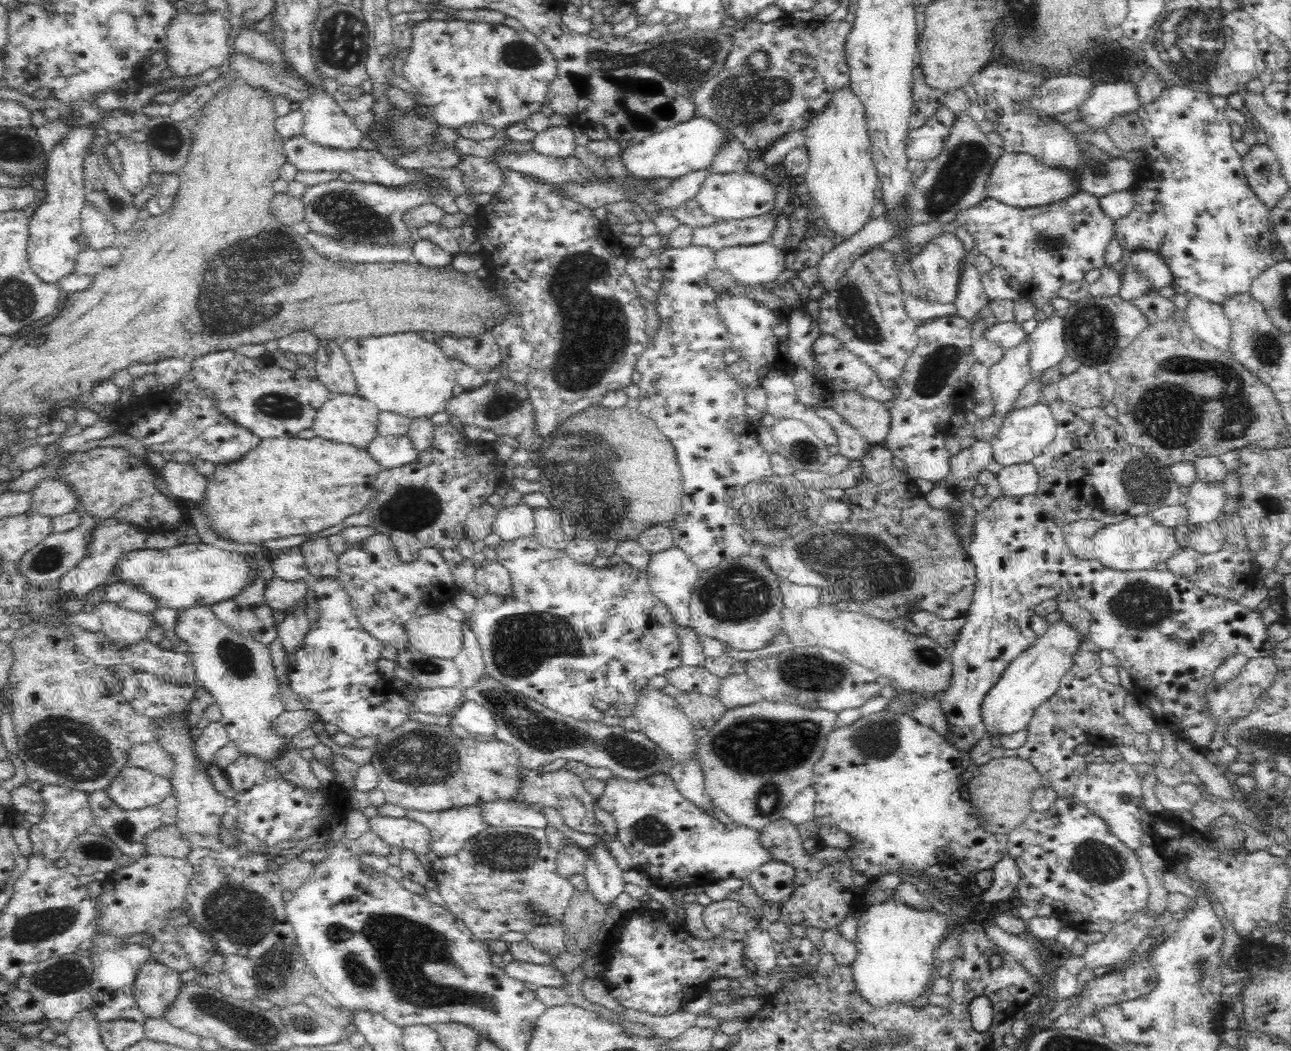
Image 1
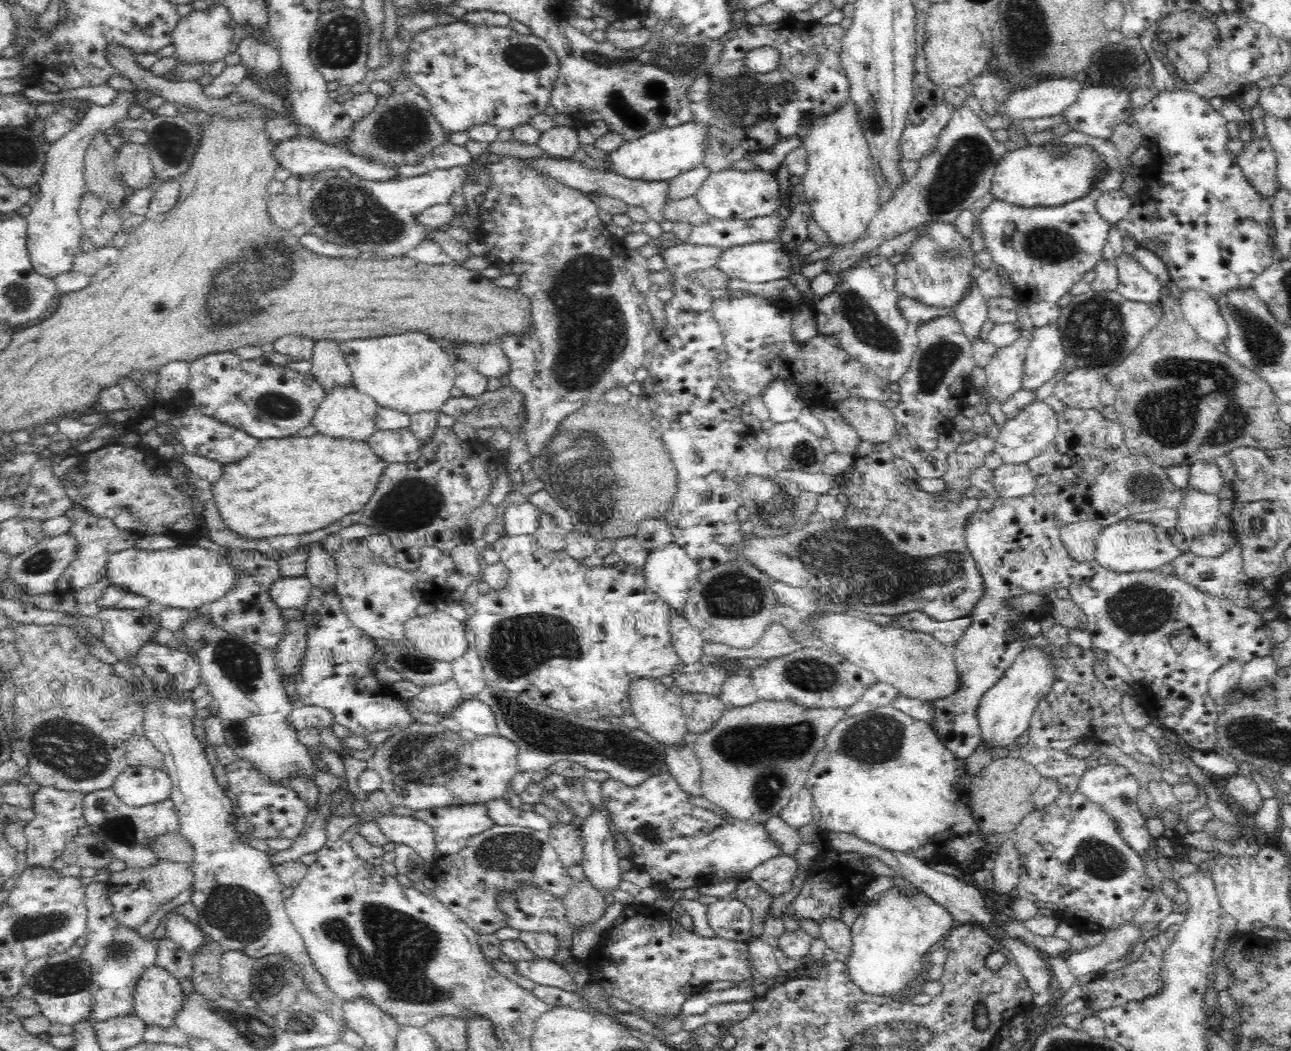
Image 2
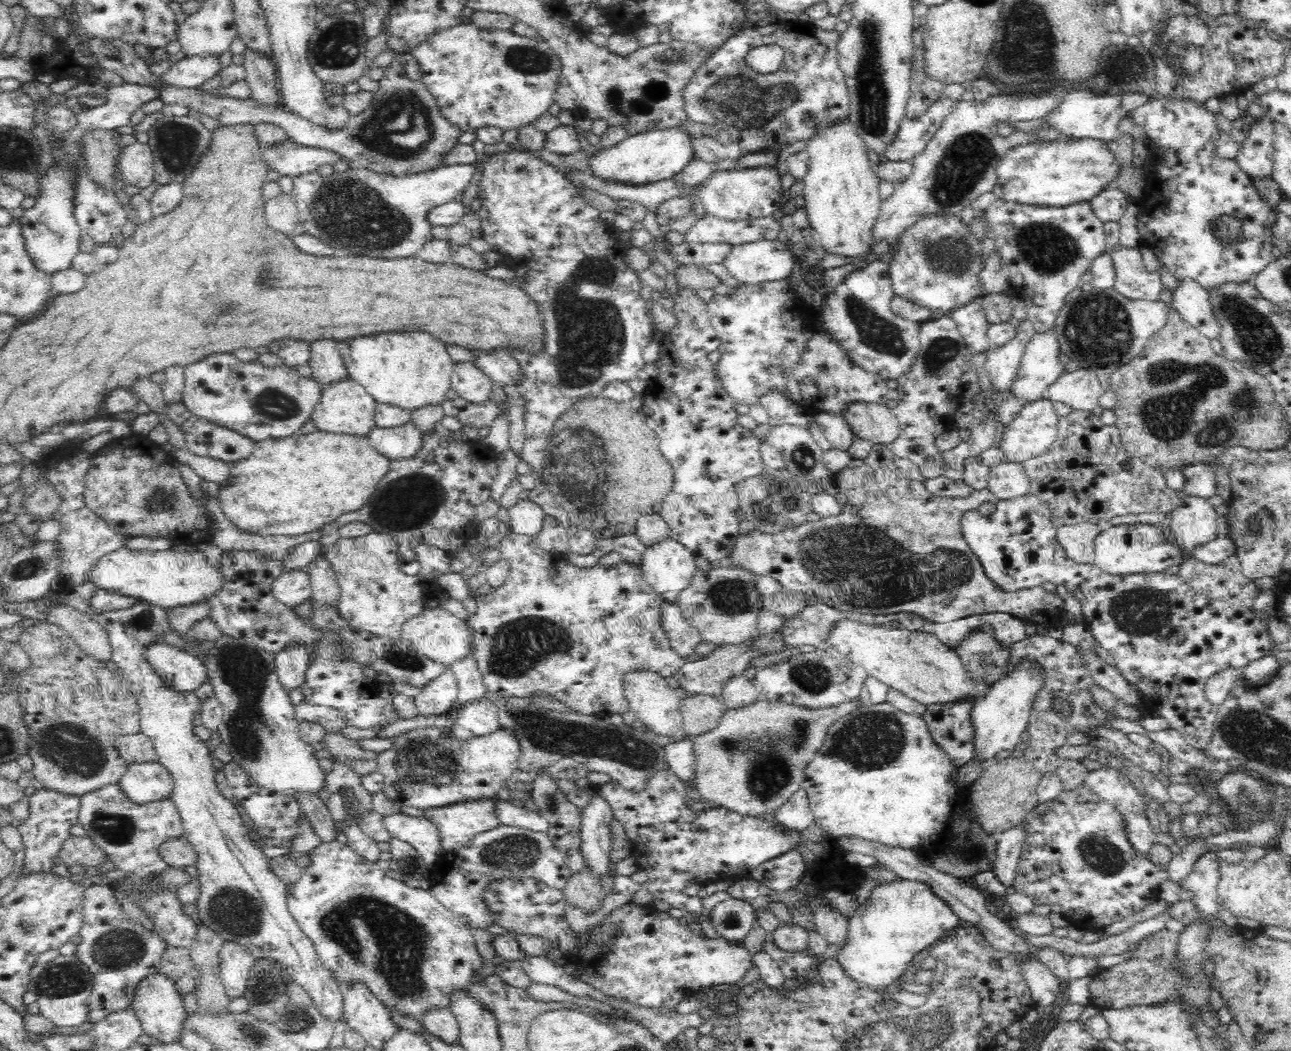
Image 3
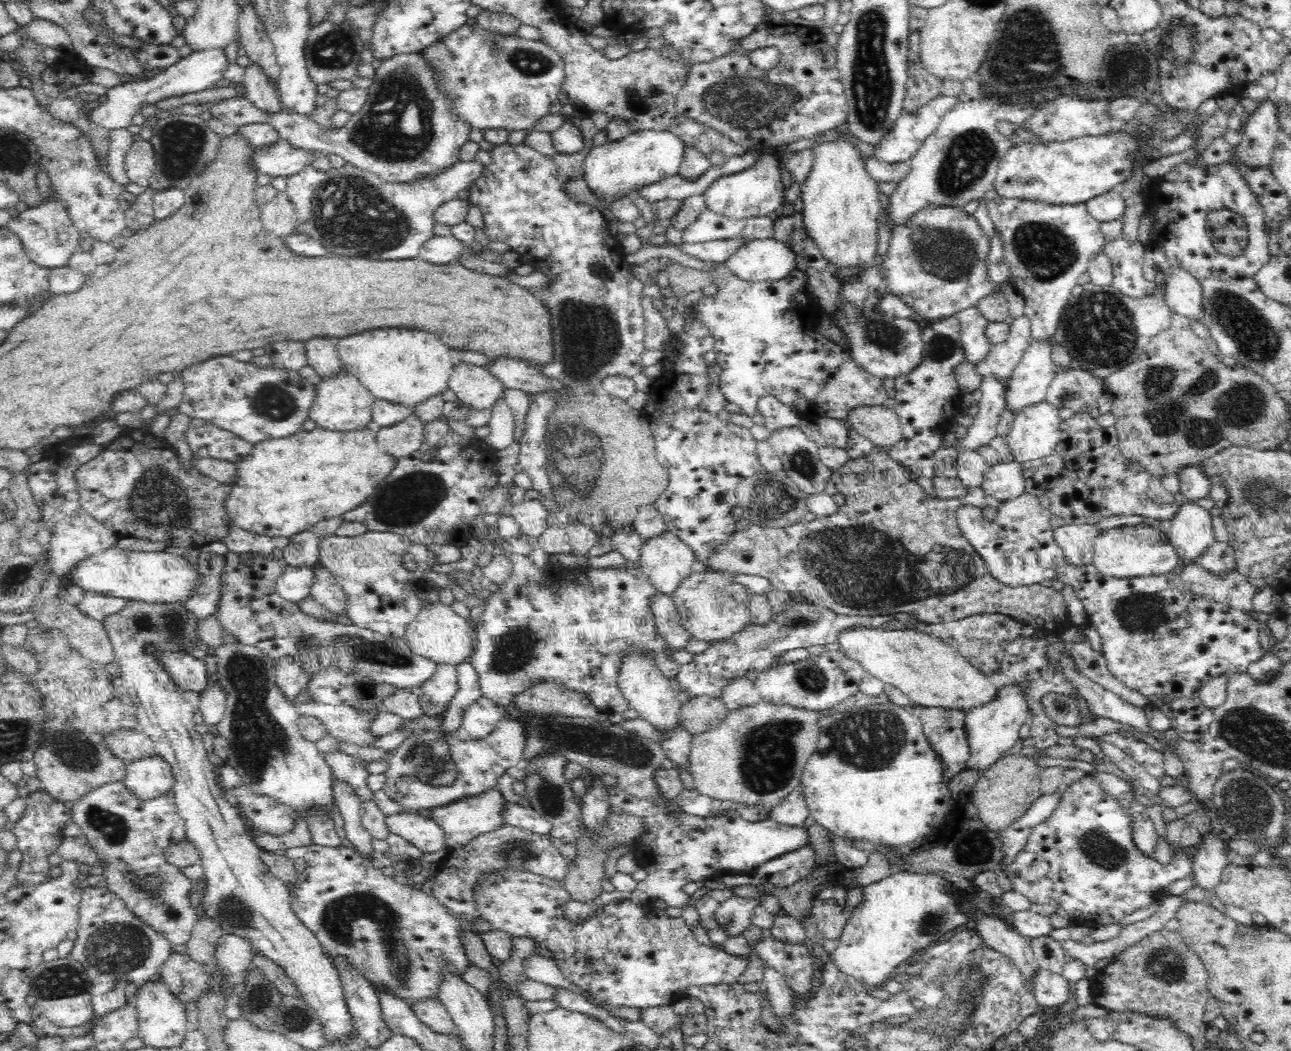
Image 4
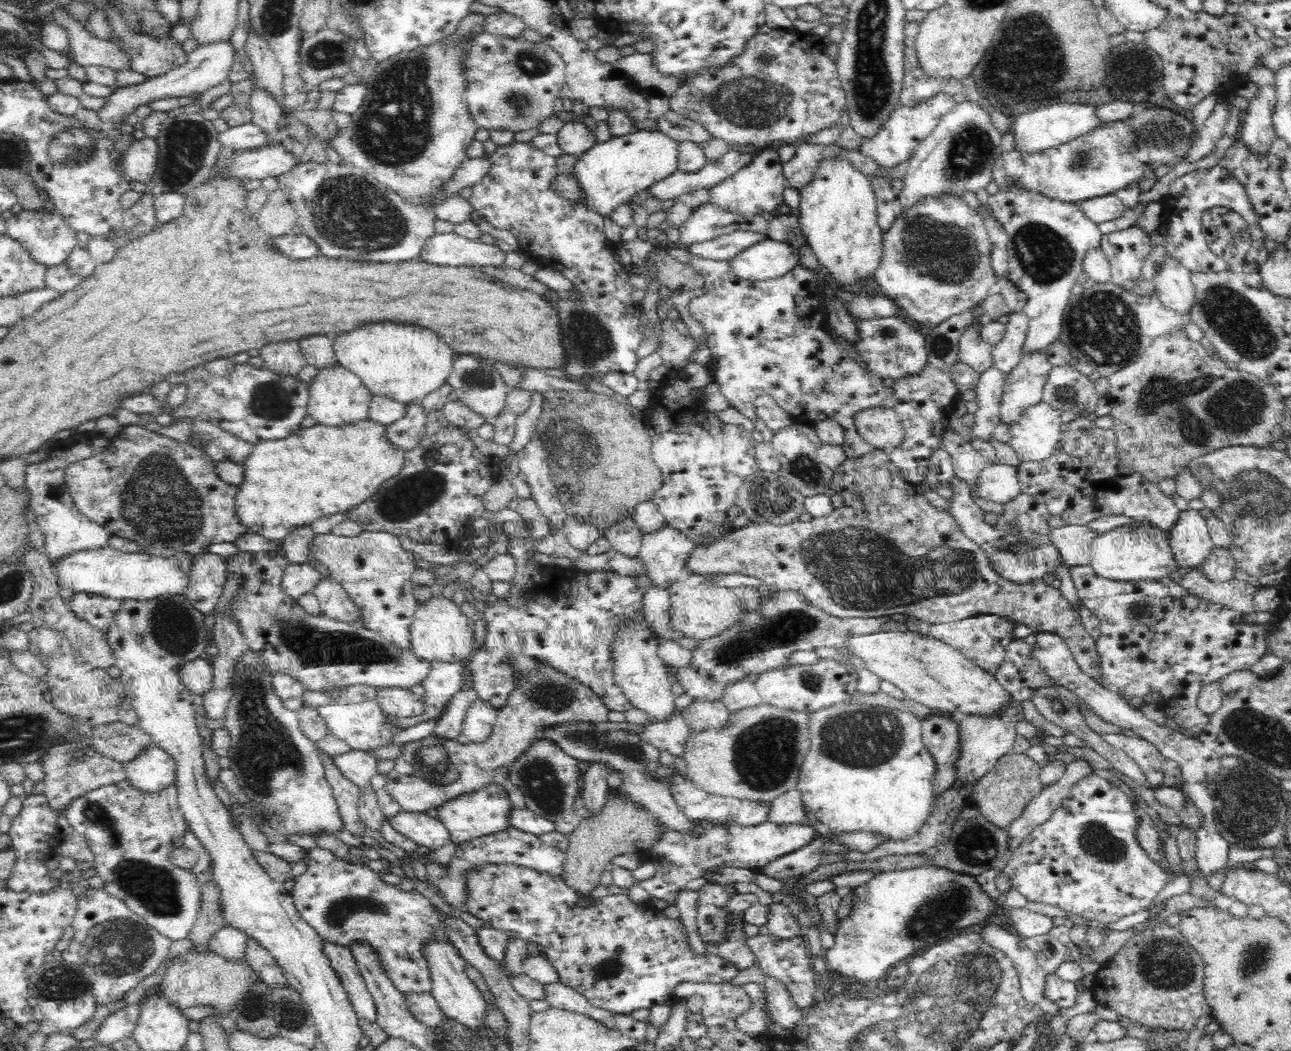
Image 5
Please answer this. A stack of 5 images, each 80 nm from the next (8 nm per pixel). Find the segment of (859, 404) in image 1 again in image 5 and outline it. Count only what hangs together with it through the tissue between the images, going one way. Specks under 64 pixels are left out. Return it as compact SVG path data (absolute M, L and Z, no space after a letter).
M878 407L860 411L853 422L861 438L873 449L892 452L902 444L905 431L896 411L890 408Z

